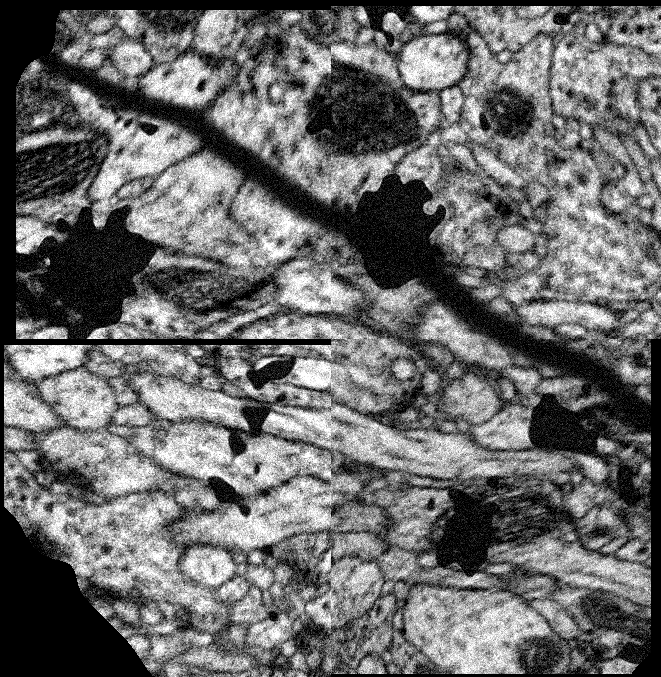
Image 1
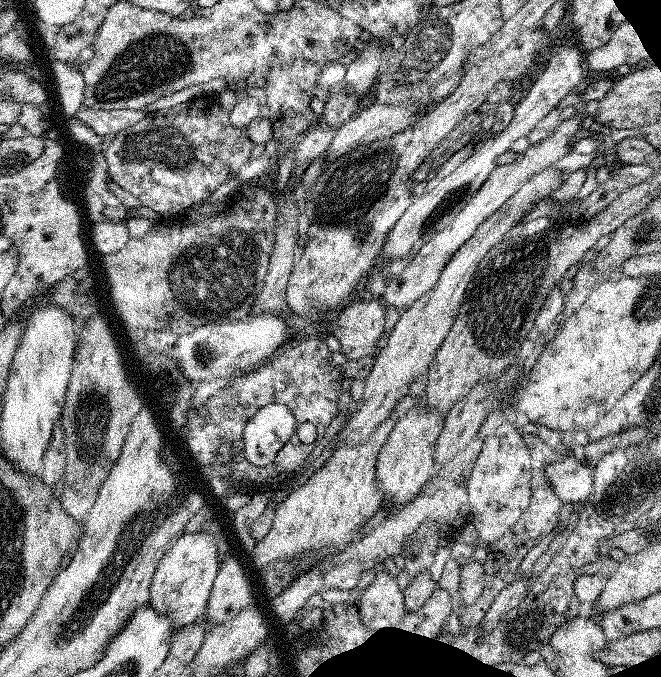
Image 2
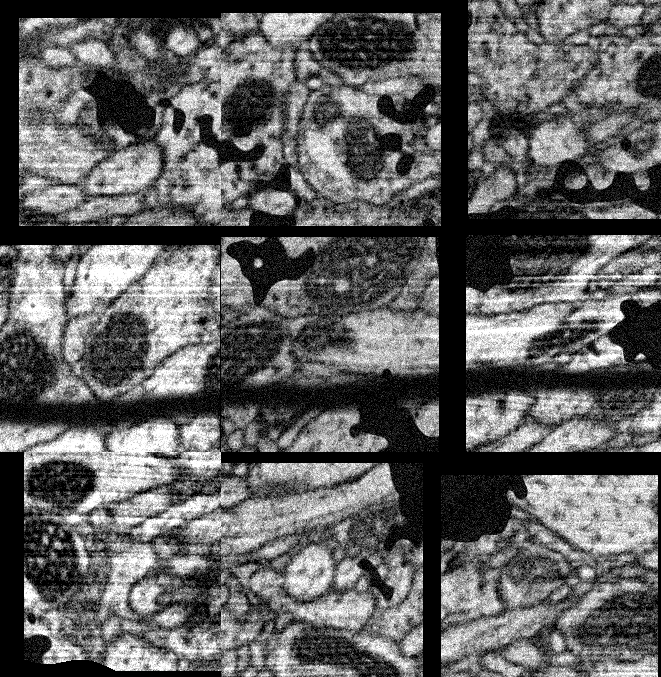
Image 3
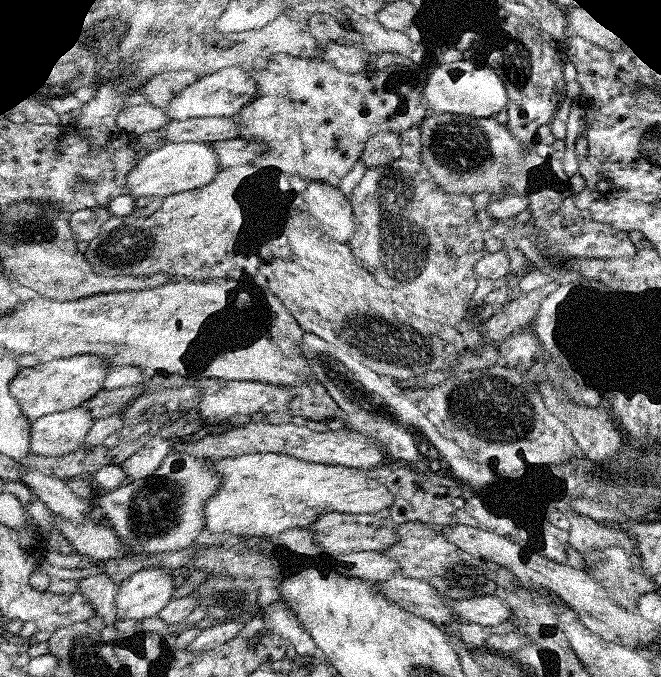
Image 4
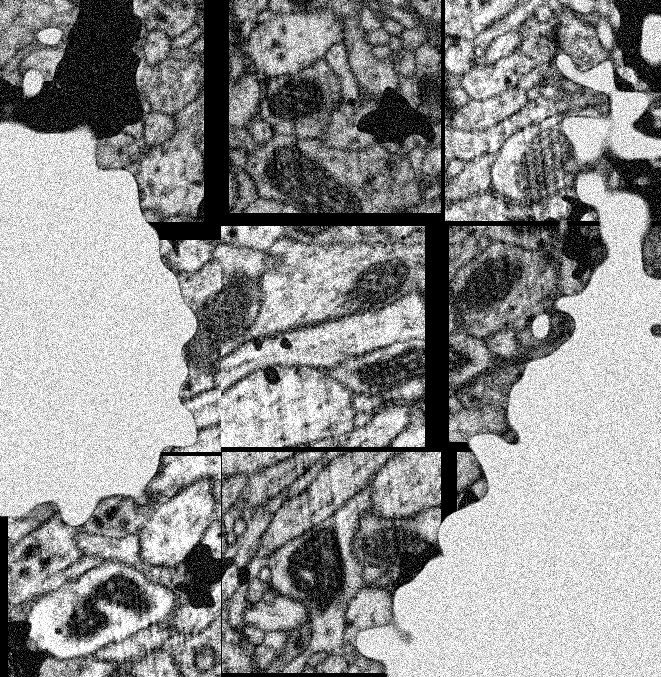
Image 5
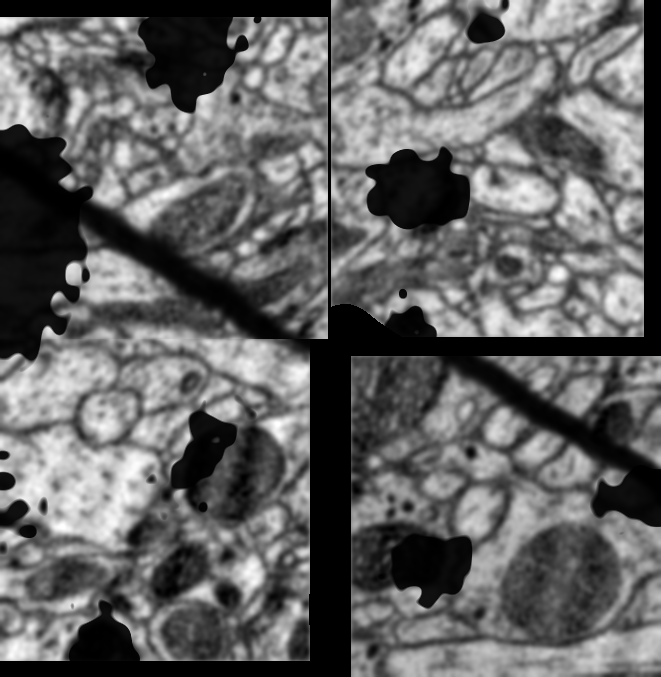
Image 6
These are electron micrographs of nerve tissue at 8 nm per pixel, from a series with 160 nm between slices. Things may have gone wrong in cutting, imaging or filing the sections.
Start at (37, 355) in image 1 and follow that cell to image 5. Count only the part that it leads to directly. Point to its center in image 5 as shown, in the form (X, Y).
(178, 527)

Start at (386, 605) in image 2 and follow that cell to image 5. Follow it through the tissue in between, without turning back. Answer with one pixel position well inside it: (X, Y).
(371, 616)

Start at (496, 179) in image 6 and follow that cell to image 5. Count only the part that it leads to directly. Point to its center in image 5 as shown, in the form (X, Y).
(284, 614)

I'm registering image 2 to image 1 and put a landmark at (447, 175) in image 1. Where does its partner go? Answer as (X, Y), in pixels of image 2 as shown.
(151, 140)

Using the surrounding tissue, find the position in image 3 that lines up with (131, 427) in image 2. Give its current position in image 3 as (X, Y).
(145, 369)

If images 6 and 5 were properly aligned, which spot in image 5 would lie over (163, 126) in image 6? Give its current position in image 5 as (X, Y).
(513, 80)

